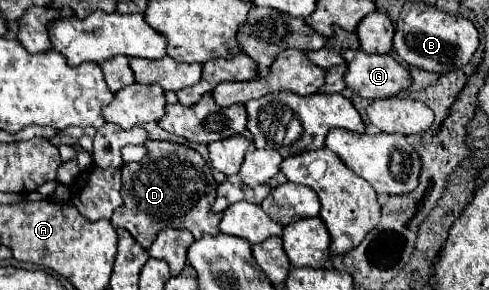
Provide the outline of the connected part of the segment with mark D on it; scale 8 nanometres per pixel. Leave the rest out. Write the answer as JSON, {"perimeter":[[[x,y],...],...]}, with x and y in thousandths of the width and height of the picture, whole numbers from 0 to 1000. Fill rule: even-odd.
{"perimeter":[[[299,486],[299,541],[286,562],[258,562],[249,576],[249,714],[229,741],[229,776],[254,783],[303,859],[327,790],[384,790],[397,824],[413,810],[446,810],[446,769],[454,734],[434,734],[446,631],[434,610],[434,583],[413,534],[380,500],[348,486]]]}

